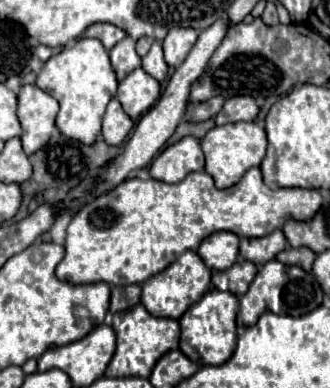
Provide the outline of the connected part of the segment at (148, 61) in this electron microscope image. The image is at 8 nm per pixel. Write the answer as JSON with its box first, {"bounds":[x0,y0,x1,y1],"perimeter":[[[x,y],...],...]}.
{"bounds":[142,42,168,80],"perimeter":[[[154,42],[150,52],[142,58],[142,68],[154,76],[156,80],[164,80],[168,76],[168,64],[164,60],[164,54],[162,54],[162,42]]]}

